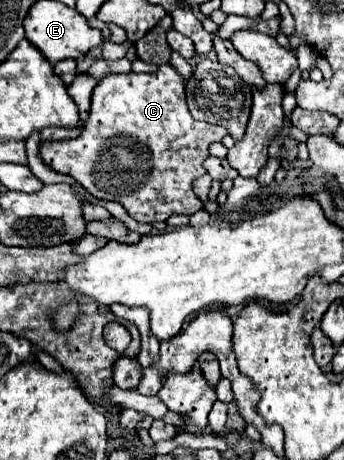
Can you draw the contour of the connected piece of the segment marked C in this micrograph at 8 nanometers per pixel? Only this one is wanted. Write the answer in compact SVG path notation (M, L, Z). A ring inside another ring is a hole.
M161 65L155 73L121 73L121 75L109 75L105 79L101 79L97 83L97 87L93 89L93 95L91 95L91 111L89 111L89 119L85 121L83 125L83 131L77 139L73 141L51 141L49 145L41 145L39 147L39 155L41 159L53 167L55 171L59 173L65 173L65 175L71 175L73 179L77 179L89 193L93 193L95 197L99 199L109 199L109 201L117 201L121 203L129 215L135 217L135 221L143 221L143 223L155 223L155 221L165 221L169 215L173 213L185 213L185 215L193 215L197 213L199 209L203 209L203 203L201 199L195 195L193 191L193 181L201 175L205 175L205 167L203 167L203 161L209 157L209 145L213 141L221 141L223 137L227 135L227 129L225 127L219 127L219 125L211 125L211 123L205 123L205 121L195 121L187 109L187 103L185 103L185 81L183 77L177 75L177 71L171 67L171 65Z

